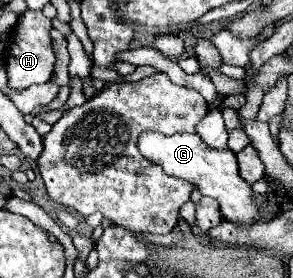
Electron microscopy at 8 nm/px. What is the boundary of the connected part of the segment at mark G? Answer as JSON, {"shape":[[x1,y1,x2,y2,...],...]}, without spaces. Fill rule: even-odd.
{"shape":[[144,132,138,140,138,148,148,160,158,162,164,168,164,172,170,172,170,176,188,180,196,184,204,196,216,198,220,202,220,212,228,222,236,226,252,226,262,218,260,202,256,200,256,194,252,192,252,184,240,176,238,162,232,150,210,148,202,142,198,134,184,134,184,132,172,134,172,136]]}

